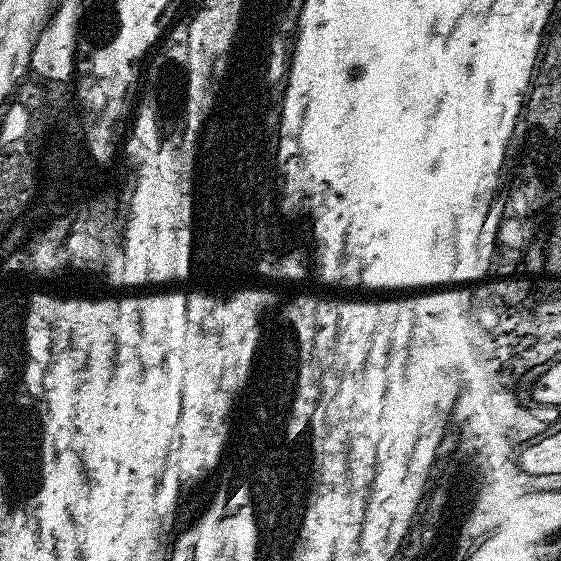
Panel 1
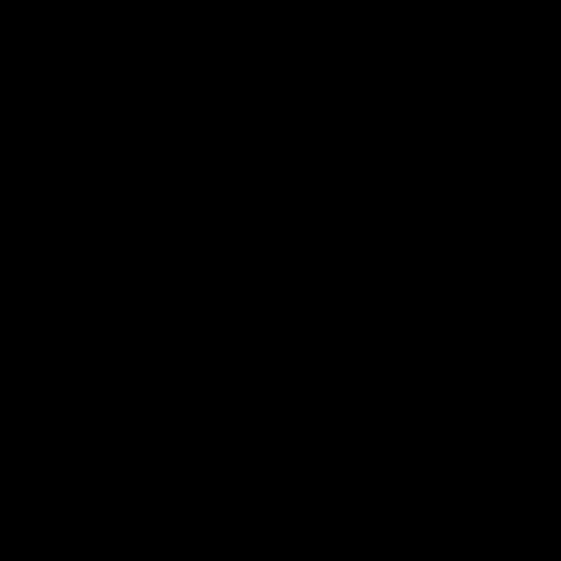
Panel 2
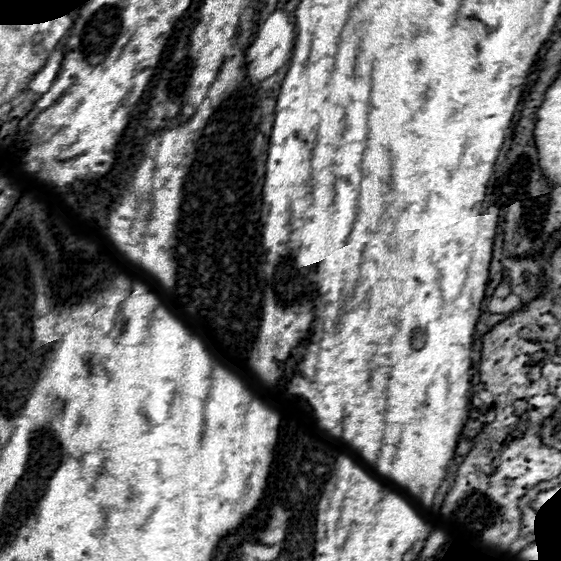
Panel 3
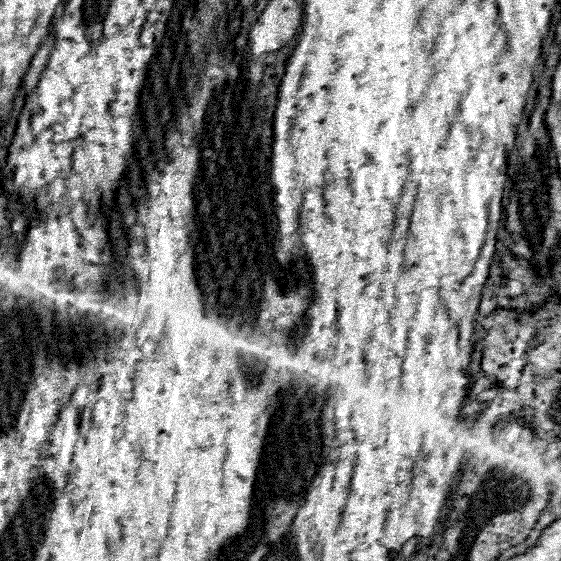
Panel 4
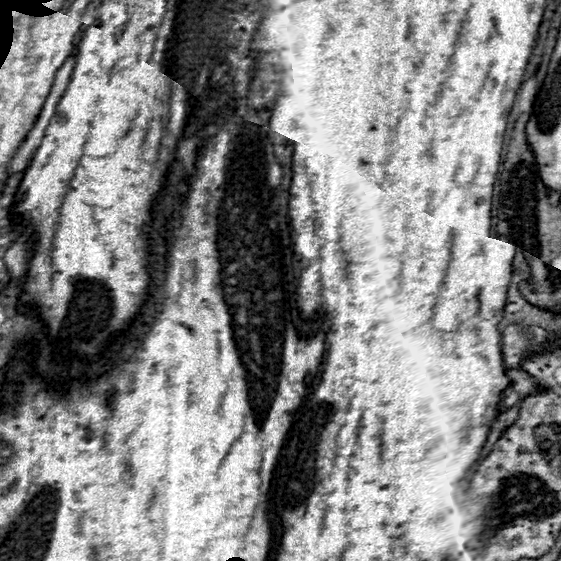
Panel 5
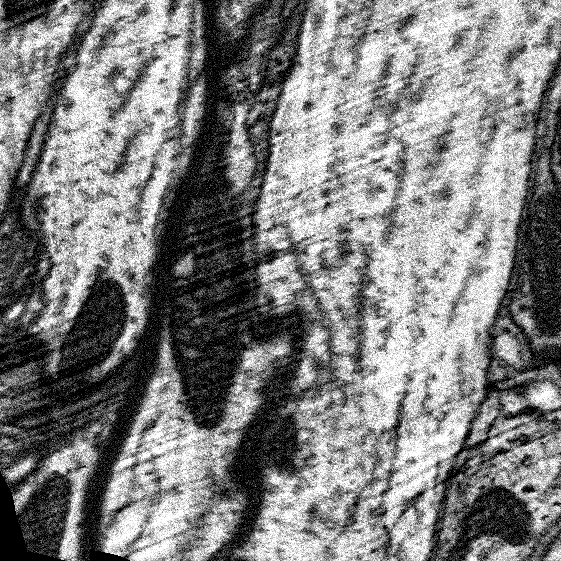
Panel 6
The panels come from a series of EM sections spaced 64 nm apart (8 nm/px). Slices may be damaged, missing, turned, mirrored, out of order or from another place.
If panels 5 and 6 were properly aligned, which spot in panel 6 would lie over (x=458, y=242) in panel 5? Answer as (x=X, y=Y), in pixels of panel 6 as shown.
(x=450, y=251)

